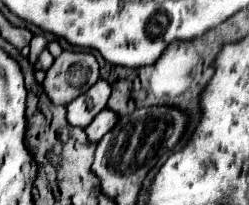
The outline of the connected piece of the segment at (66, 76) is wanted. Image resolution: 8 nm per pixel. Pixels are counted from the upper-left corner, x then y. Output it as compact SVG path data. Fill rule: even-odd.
M62 52L42 82L44 92L52 100L52 104L68 104L84 90L84 82L92 86L100 78L98 62L90 52Z

